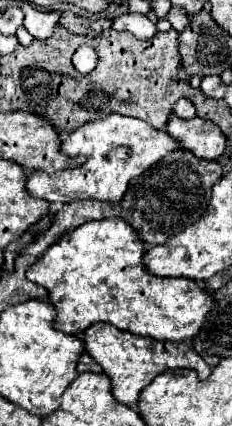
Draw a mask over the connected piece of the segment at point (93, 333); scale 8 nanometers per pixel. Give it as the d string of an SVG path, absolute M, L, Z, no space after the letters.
M97 322L85 330L85 350L111 378L113 396L117 402L125 406L135 406L139 402L141 390L149 386L165 370L191 368L199 374L201 380L205 380L211 374L211 366L193 350L189 342L161 342L147 336L135 336L107 322Z

